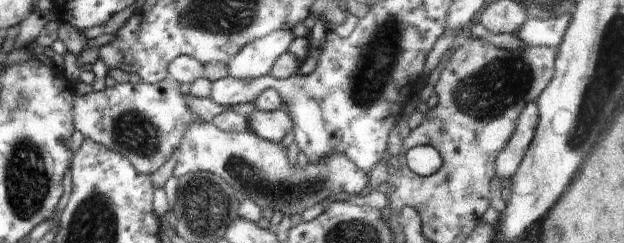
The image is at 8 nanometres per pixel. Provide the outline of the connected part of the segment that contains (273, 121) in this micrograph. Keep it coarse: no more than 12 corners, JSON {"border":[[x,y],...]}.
{"border":[[254,109],[249,130],[282,142],[293,130],[292,116],[281,109]]}

